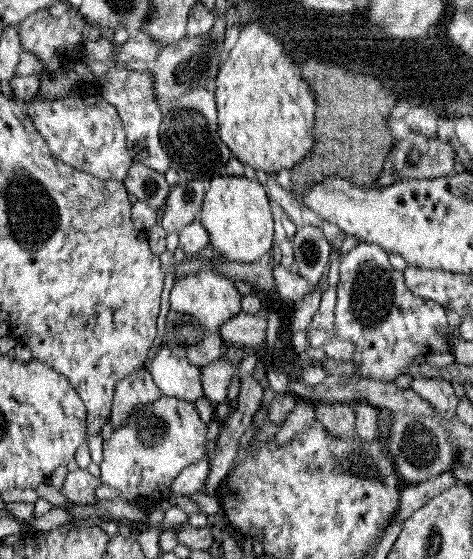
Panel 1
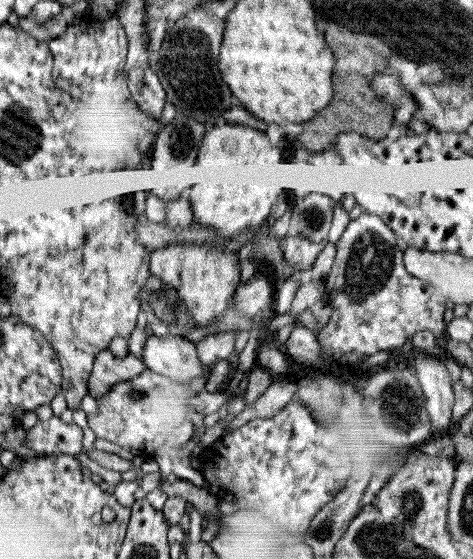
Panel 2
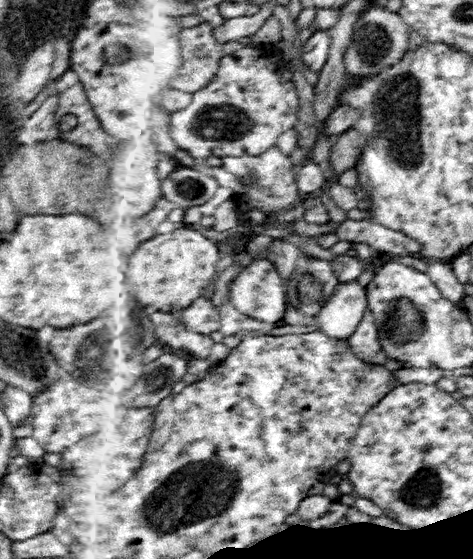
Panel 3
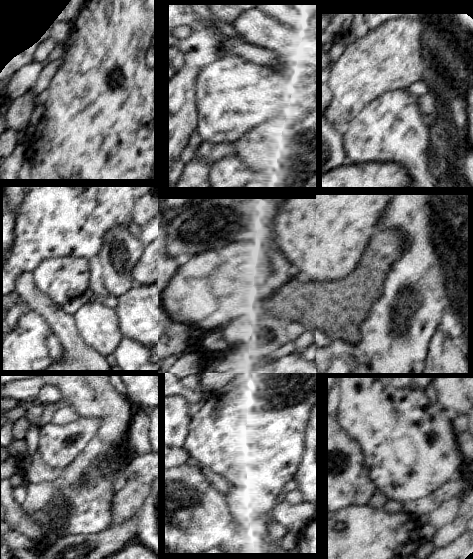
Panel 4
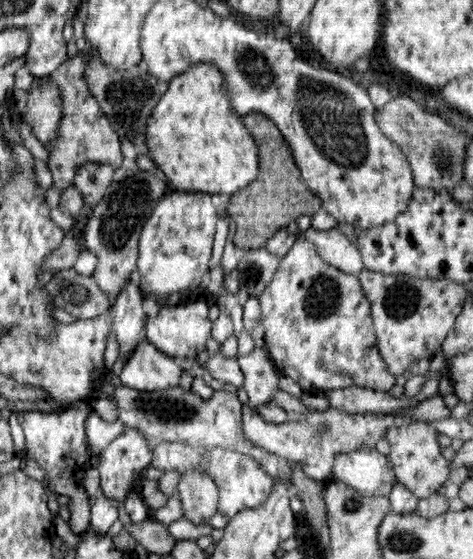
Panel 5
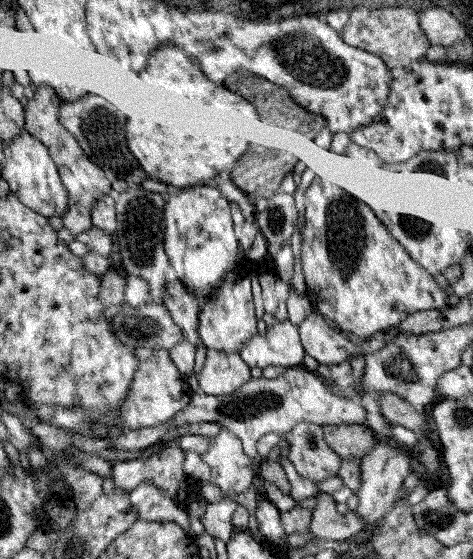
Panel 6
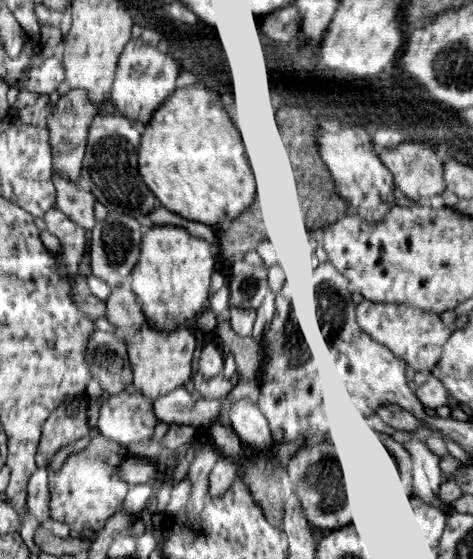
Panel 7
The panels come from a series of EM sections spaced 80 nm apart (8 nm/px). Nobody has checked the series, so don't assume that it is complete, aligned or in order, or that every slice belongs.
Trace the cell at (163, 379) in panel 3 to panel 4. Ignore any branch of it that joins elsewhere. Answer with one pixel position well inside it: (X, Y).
(195, 182)

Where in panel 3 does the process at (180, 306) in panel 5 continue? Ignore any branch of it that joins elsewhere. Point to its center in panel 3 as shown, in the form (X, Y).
(259, 291)

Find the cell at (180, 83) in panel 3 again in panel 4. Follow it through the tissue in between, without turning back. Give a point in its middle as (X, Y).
(337, 477)

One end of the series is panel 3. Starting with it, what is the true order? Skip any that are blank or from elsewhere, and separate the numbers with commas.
3, 1, 2, 7, 4, 6, 5

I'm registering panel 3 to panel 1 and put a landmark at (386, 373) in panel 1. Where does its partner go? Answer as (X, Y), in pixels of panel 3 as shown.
(306, 99)

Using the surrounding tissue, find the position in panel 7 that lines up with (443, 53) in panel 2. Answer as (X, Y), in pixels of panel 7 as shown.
(402, 120)

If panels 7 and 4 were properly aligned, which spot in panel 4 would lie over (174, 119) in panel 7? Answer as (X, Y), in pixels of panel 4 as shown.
(376, 176)

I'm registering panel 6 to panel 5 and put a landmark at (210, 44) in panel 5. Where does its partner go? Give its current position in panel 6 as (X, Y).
(157, 32)

